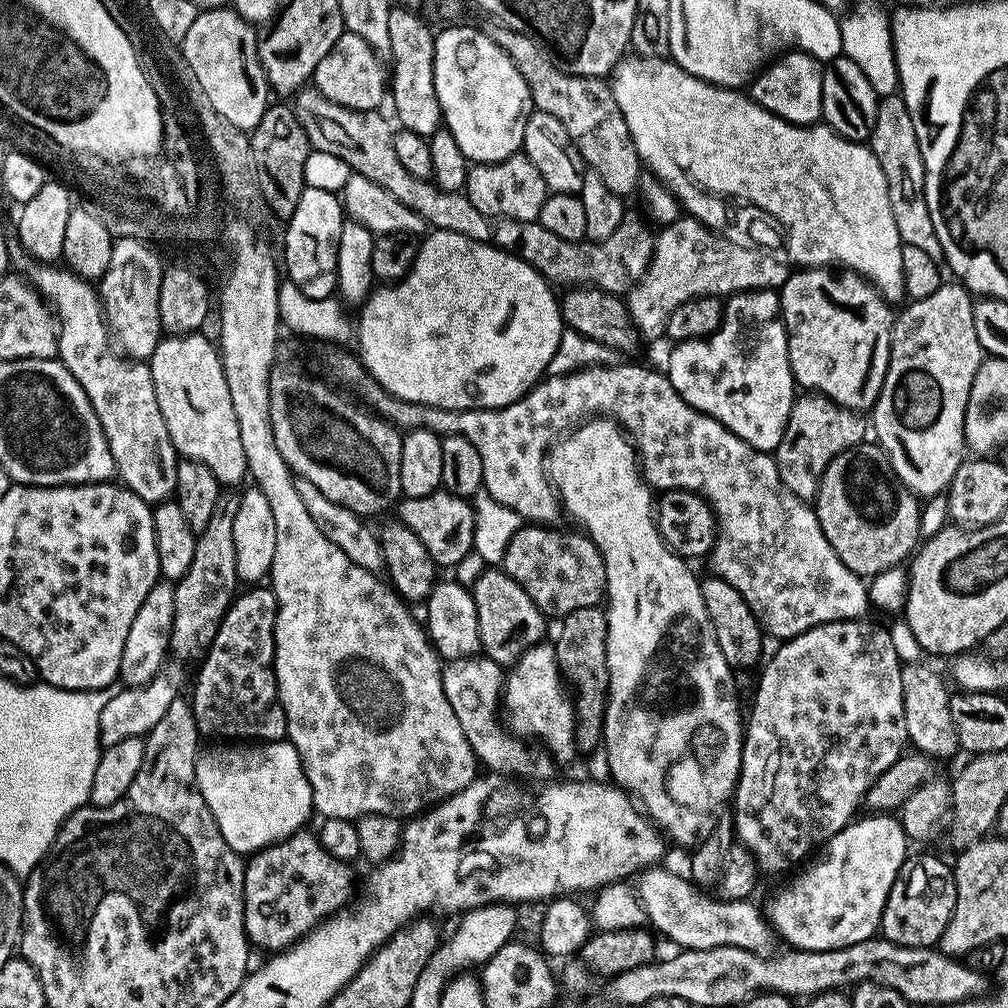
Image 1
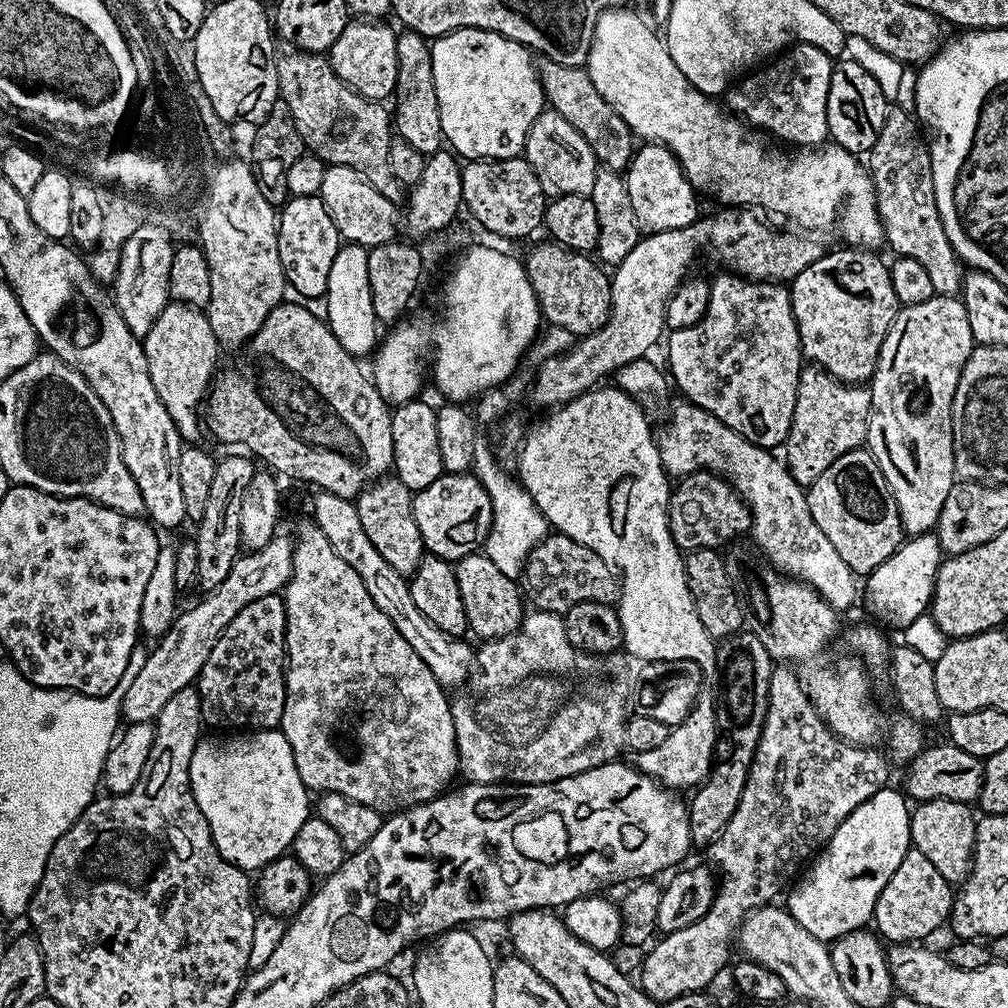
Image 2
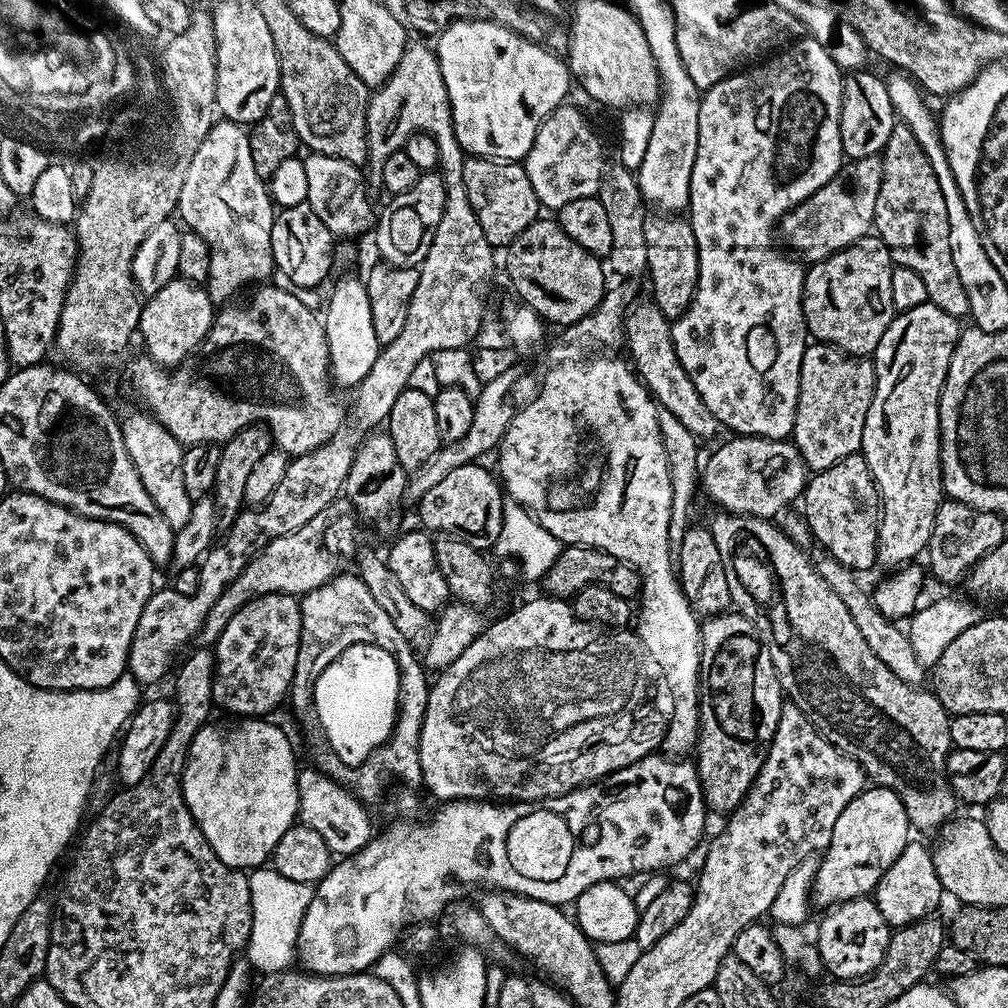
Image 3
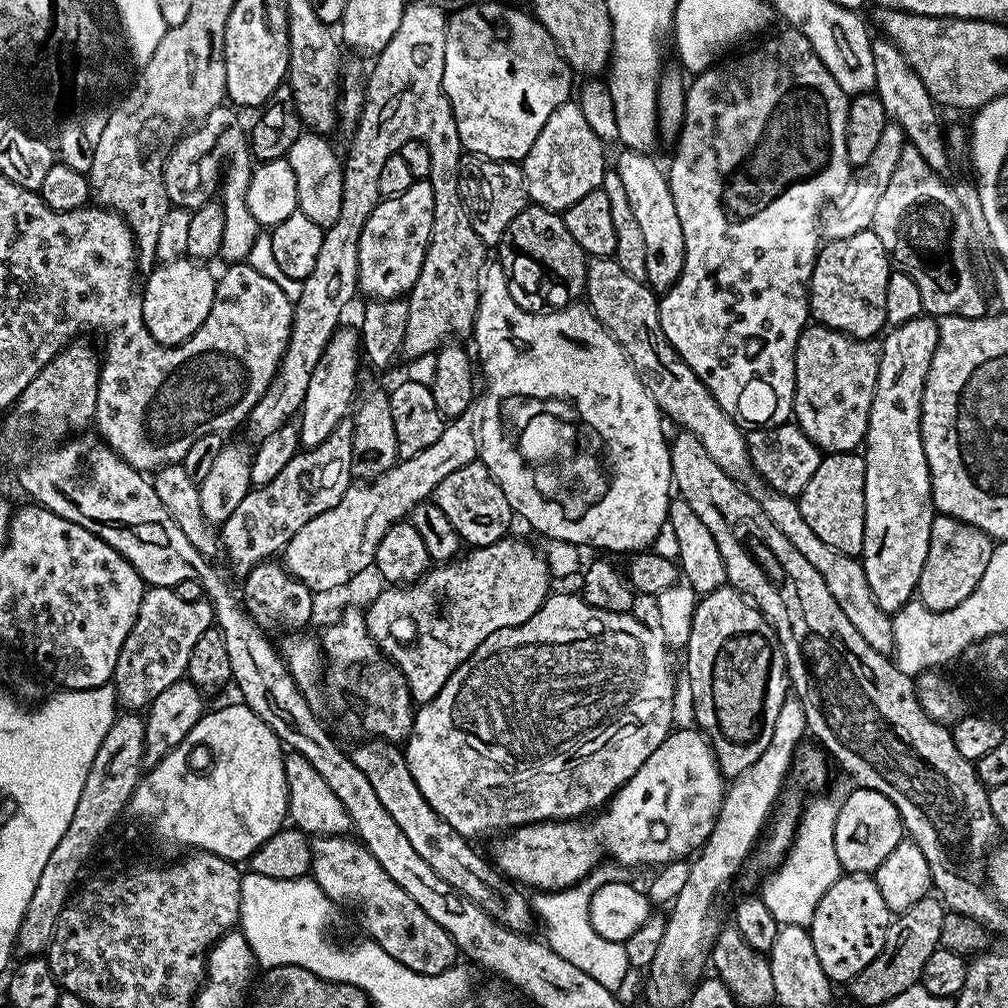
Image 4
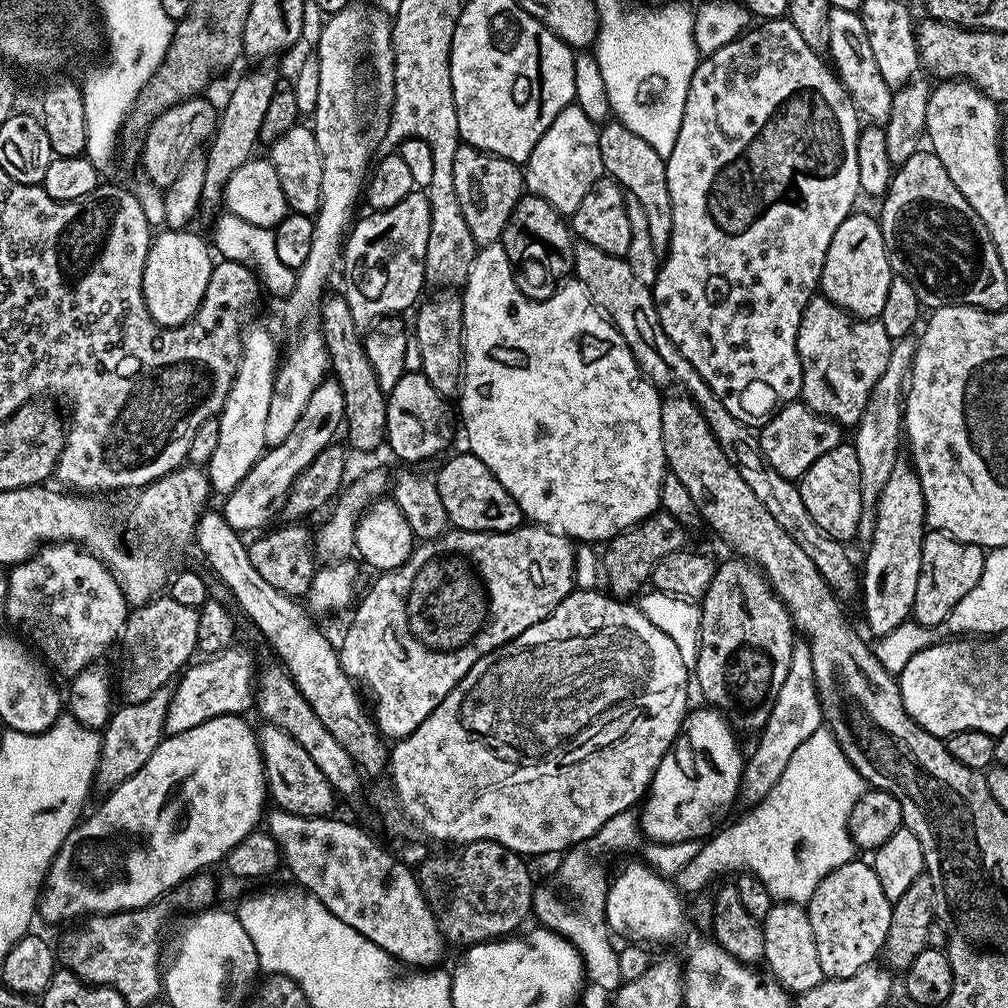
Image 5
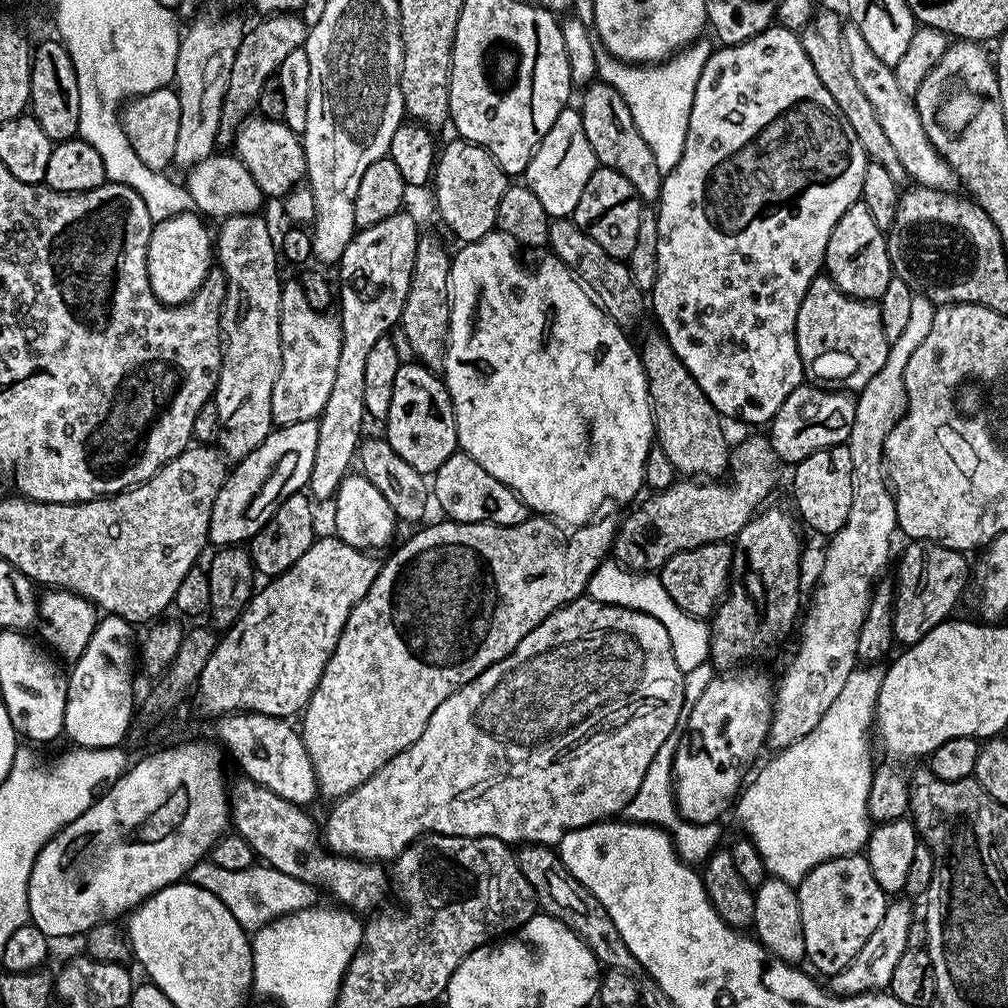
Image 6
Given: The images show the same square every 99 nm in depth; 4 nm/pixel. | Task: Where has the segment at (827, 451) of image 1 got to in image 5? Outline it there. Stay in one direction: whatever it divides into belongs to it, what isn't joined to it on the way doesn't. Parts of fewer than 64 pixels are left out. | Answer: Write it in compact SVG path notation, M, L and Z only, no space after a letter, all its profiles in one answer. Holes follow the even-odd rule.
M823 294L813 295L808 305L802 310L802 318L798 326L796 349L802 366L802 386L799 399L812 412L825 416L827 420L841 426L859 424L866 410L866 402L882 374L886 370L886 362L890 362L894 341L886 334L886 326L882 326L879 318L861 320L842 310L834 302L830 302Z

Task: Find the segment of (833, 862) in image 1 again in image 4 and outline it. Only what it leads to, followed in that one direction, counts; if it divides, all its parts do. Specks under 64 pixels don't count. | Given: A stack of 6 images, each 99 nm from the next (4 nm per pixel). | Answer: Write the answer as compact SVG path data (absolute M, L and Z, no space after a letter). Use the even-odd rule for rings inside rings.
M859 786L851 790L853 792L845 798L844 804L842 800L836 813L834 850L838 850L838 862L845 873L872 874L878 866L882 866L882 862L886 862L886 854L890 854L890 850L894 850L894 846L898 846L898 842L905 839L904 824L900 821L899 810L894 806L894 802L890 802L890 798L886 798L886 794L878 794L874 790Z

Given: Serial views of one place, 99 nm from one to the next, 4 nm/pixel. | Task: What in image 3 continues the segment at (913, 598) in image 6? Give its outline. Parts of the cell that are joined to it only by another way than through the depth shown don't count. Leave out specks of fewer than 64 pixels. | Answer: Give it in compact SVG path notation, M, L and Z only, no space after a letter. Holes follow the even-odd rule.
M945 499L938 506L938 514L934 518L934 530L930 534L930 542L926 549L927 567L944 584L956 584L965 579L967 573L988 552L1001 544L1006 538L1004 532L1005 517L978 510L974 506L966 506L957 500Z

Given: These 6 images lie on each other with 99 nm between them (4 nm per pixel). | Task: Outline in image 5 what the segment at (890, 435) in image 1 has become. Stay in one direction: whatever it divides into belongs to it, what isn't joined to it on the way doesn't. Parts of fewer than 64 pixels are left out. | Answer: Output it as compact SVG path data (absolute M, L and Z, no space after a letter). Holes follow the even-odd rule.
M898 462L890 470L890 478L882 486L874 505L872 534L867 541L868 553L864 556L864 574L859 577L859 591L864 594L864 620L879 638L909 623L914 606L914 593L918 590L924 522L924 499L916 469Z

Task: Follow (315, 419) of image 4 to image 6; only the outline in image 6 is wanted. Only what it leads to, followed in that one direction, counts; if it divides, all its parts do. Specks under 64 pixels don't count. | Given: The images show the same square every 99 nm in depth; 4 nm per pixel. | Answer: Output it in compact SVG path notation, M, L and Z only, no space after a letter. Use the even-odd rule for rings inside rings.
M316 420L273 427L270 435L229 471L227 480L218 490L218 498L214 498L214 510L210 514L209 545L240 546L251 541L258 530L270 522L274 510L278 510L286 498L307 489L317 451Z

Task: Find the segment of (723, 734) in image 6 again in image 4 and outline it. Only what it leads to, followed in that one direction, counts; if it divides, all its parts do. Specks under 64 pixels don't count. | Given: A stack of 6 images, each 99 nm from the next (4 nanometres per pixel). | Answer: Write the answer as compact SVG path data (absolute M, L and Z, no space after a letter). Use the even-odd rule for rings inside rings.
M692 726L679 728L668 733L662 746L658 746L658 750L654 750L654 754L650 754L650 758L646 758L642 766L638 766L638 774L625 782L591 818L543 820L540 824L524 824L511 834L497 839L500 841L492 852L493 857L491 856L495 867L517 885L529 884L532 890L554 892L579 884L605 858L611 858L615 863L625 866L663 866L672 860L683 860L699 852L714 830L718 810L724 801L726 778L720 773L716 756L703 732Z

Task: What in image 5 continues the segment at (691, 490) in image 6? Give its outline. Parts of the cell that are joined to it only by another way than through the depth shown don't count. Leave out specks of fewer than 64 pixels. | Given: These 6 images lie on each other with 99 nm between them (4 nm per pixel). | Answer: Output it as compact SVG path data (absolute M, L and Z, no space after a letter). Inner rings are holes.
M657 510L648 519L613 536L603 545L604 552L600 556L602 580L605 585L608 583L607 591L616 598L635 597L651 581L652 568L658 566L666 554L674 554L685 547L684 532L685 525L675 520L669 512Z

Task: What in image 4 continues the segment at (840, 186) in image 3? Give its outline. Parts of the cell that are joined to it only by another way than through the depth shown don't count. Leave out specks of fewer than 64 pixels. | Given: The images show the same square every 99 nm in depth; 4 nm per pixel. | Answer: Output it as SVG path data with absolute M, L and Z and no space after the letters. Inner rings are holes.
M890 122L884 127L874 154L870 154L868 161L855 169L852 179L842 190L842 194L821 210L818 227L825 241L850 238L850 234L871 229L874 222L874 210L882 199L886 186L890 186L890 177L898 166L898 158L902 158L902 150L905 146L906 137L899 124Z

